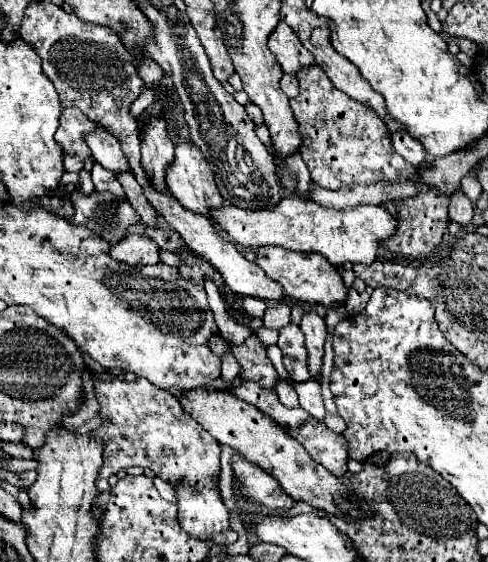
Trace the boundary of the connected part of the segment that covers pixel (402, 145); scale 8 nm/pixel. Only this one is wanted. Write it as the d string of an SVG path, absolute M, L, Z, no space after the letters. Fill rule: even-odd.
M395 132L391 134L391 138L393 138L395 152L399 152L415 168L423 166L423 162L427 160L427 152L423 152L423 146L419 144L419 140L411 138L407 132Z

